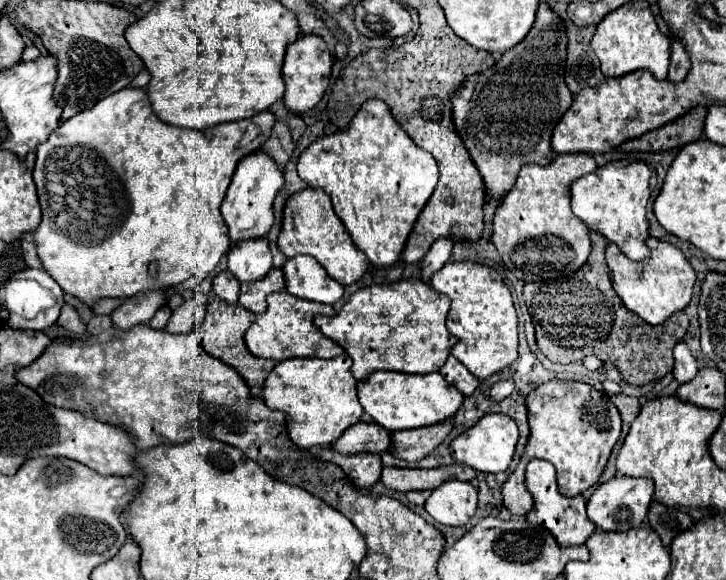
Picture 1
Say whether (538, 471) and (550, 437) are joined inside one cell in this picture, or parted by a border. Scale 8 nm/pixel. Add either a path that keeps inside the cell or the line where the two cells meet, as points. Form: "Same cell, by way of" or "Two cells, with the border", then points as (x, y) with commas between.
Two cells, with the border (532, 498), (531, 493), (524, 485), (525, 468), (532, 459), (541, 459), (553, 464), (556, 470), (556, 481), (559, 490)

